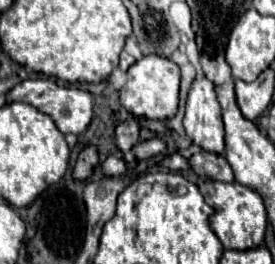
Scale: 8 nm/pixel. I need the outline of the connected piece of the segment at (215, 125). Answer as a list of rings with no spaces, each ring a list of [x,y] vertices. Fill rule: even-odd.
[[[198,76],[190,86],[184,128],[196,146],[216,154],[224,150],[222,108],[214,94],[214,84],[206,76]]]

